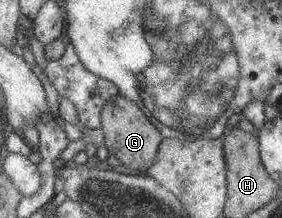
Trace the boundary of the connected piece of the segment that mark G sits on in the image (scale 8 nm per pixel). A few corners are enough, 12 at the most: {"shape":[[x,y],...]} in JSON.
{"shape":[[120,94],[102,116],[105,146],[127,168],[153,167],[162,137]]}

